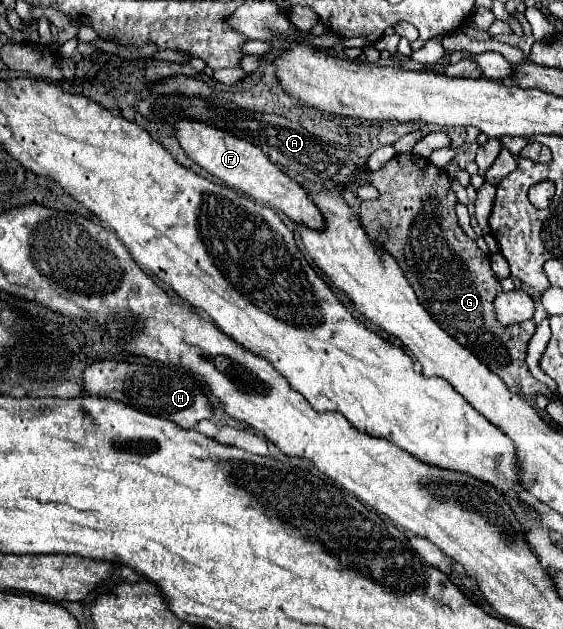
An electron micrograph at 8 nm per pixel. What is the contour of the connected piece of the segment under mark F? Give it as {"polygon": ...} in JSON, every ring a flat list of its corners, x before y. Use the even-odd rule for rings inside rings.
{"polygon":[[190,119,180,121,174,129,176,129,176,137,178,137,182,149,186,151,186,155,192,161,196,161,200,167,204,167,210,175,214,175,228,187,238,189,238,191,250,195,252,199,266,203,270,209,282,211,296,225,304,225,314,231,324,231,326,221,324,221,320,209,316,207,316,203,310,199,306,187,302,187,302,183,298,183,296,179,288,177,276,163,272,163,268,159,268,155,260,147,254,147,250,141,230,135,208,123,198,123,198,121,190,121]]}

